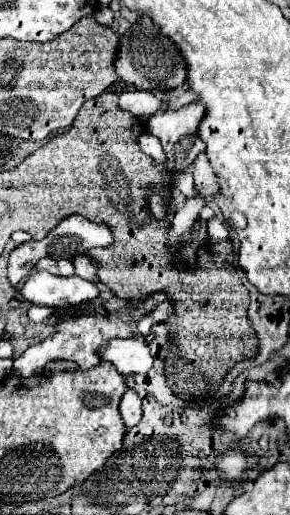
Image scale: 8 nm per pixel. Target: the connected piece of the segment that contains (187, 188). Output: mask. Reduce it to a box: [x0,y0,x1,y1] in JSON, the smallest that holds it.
[173,173,197,199]

